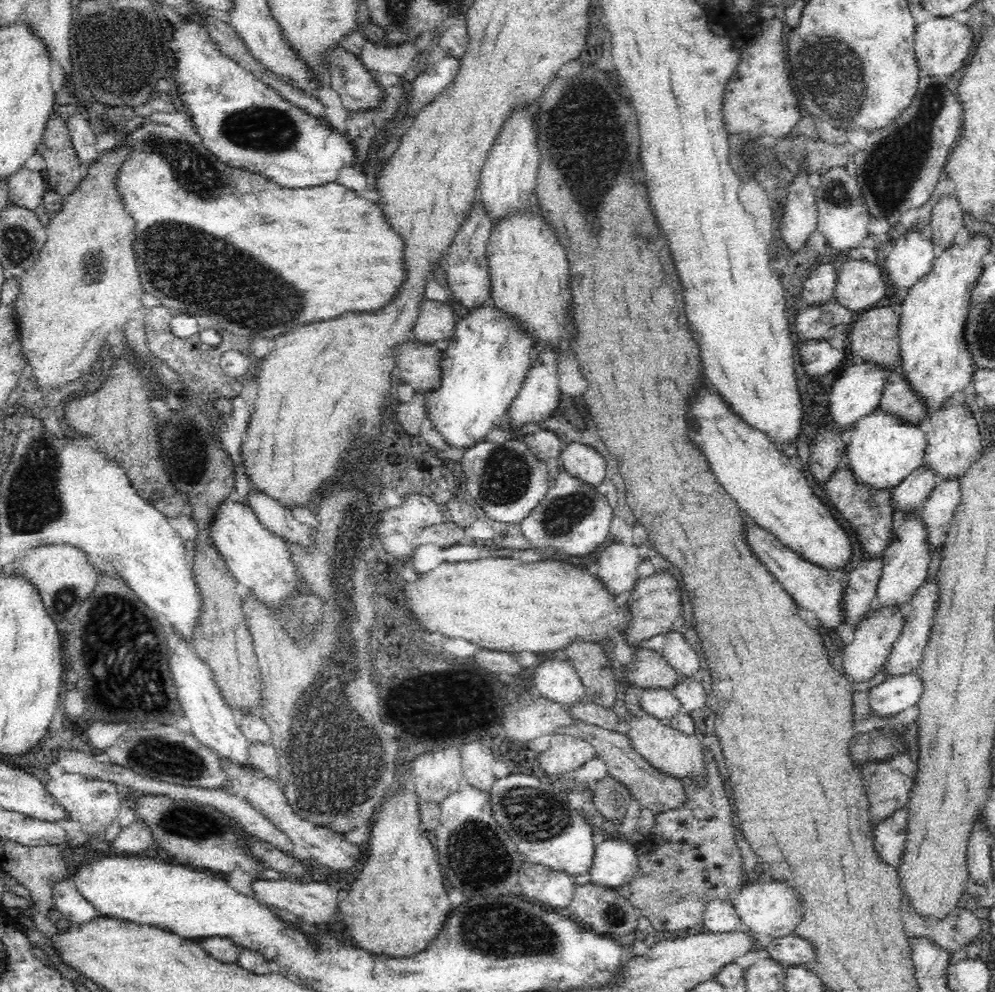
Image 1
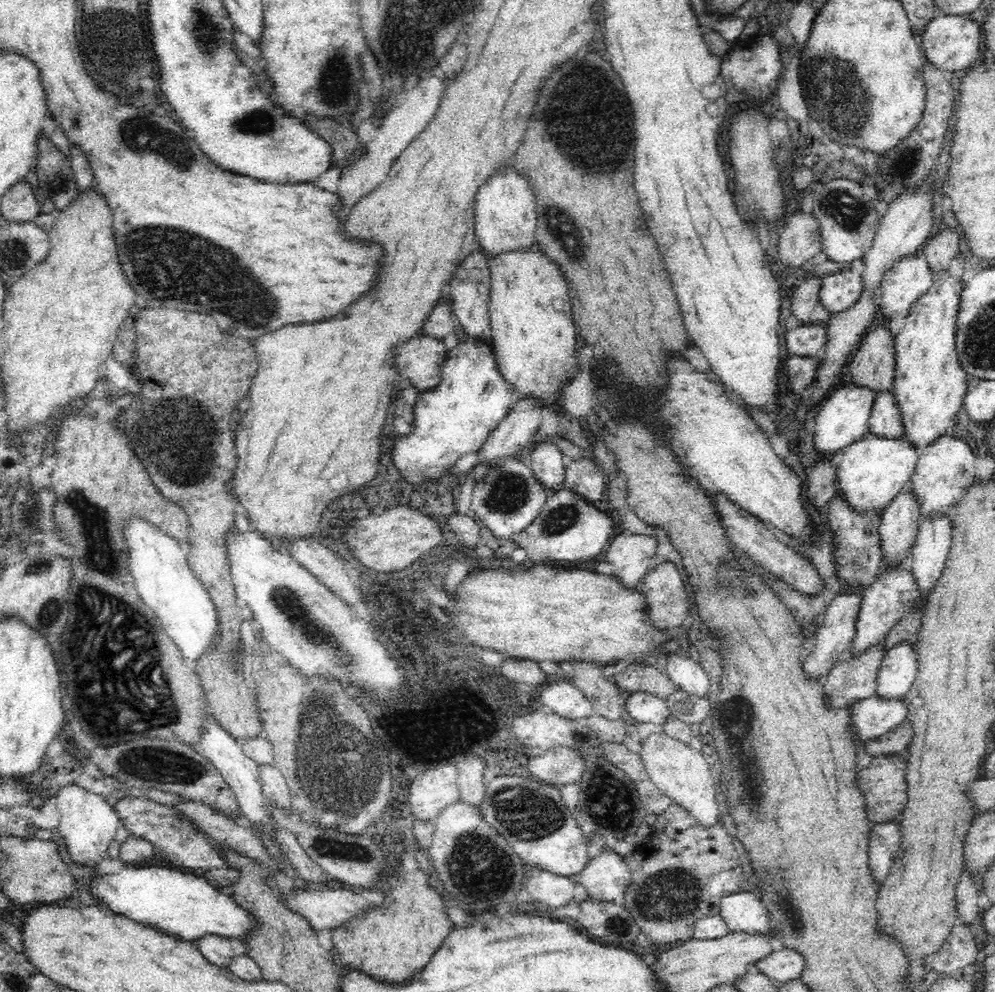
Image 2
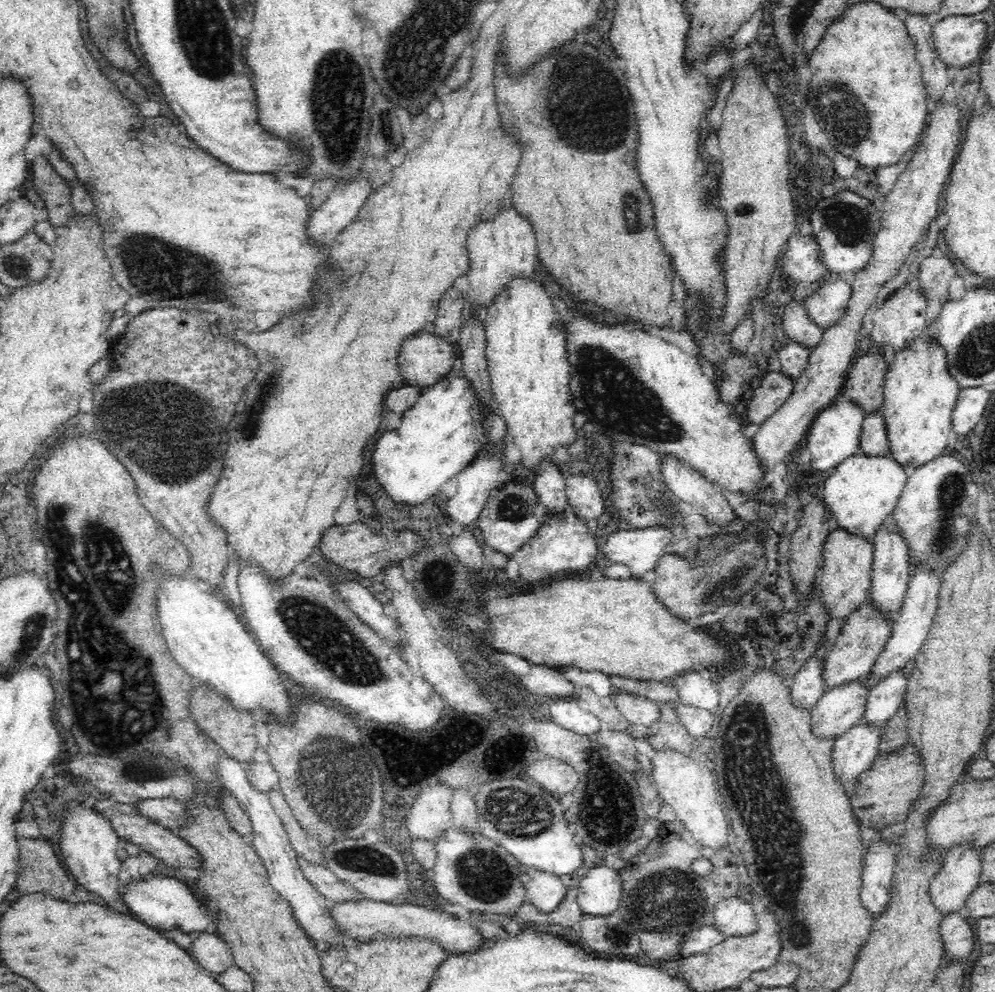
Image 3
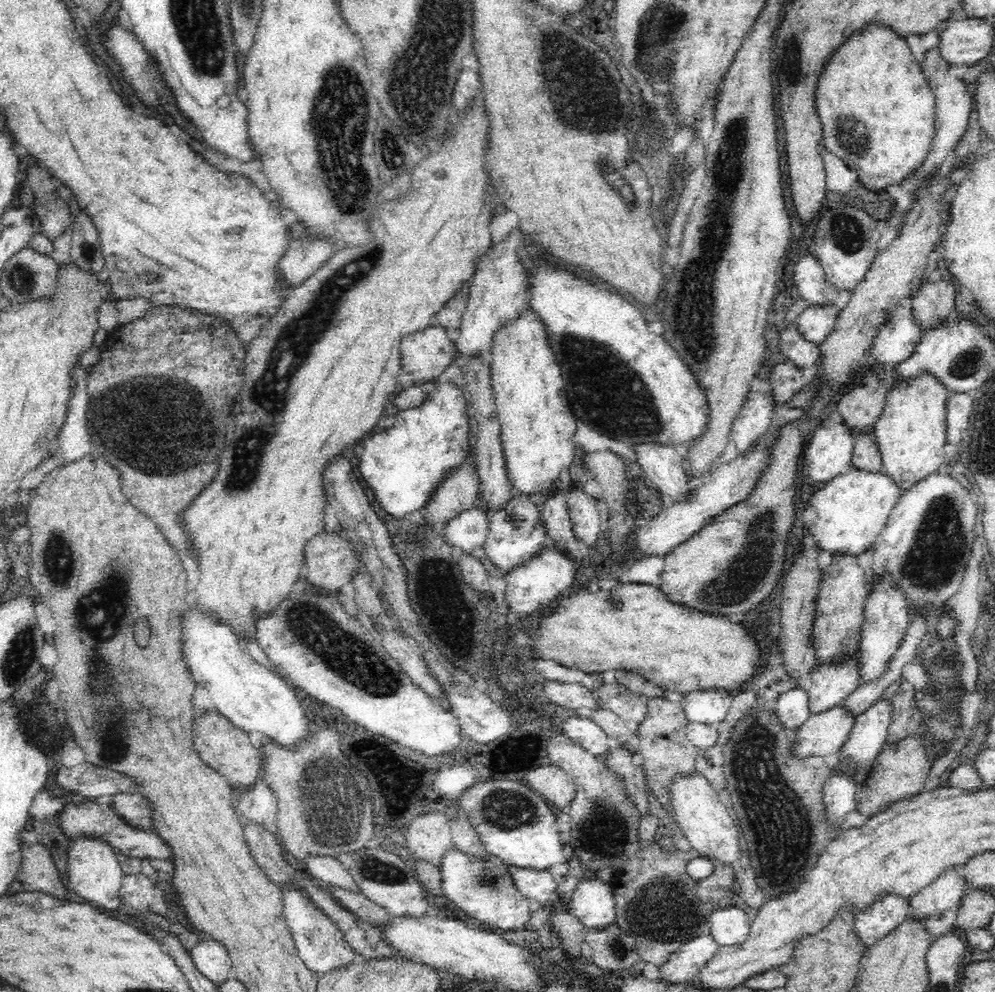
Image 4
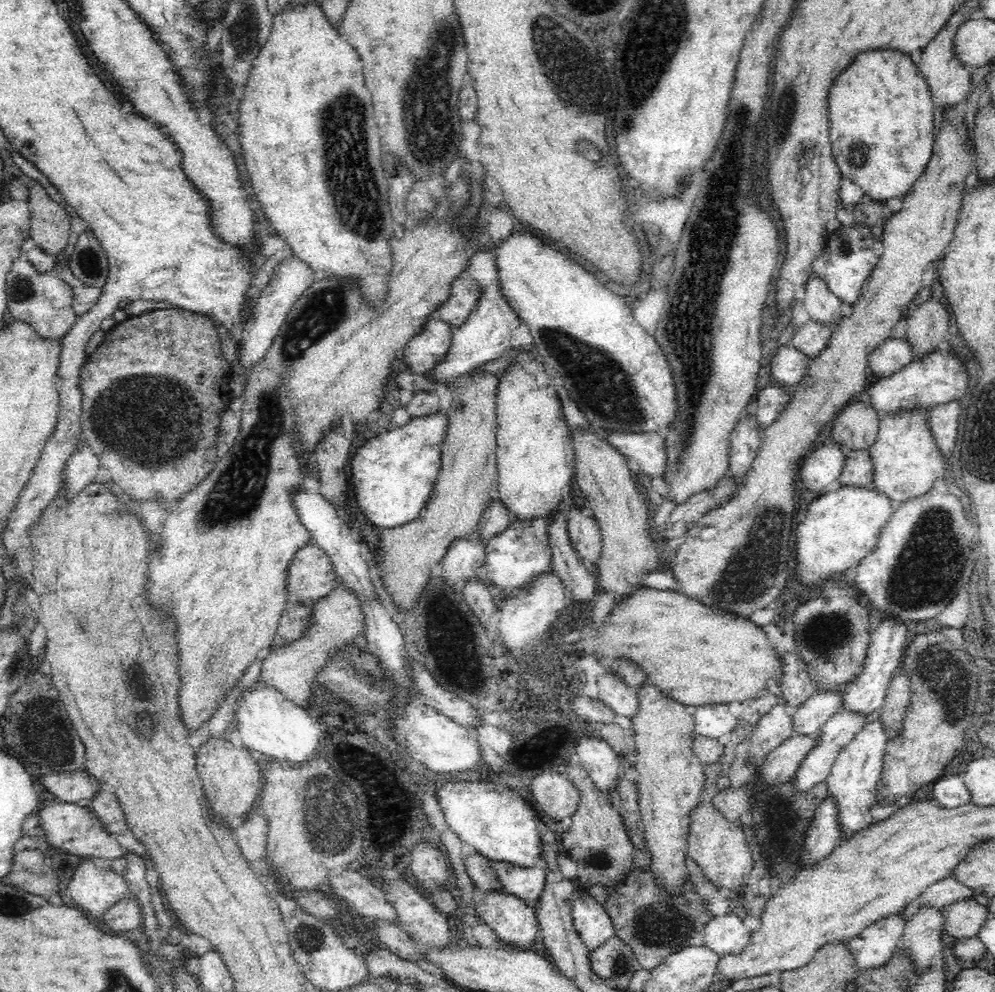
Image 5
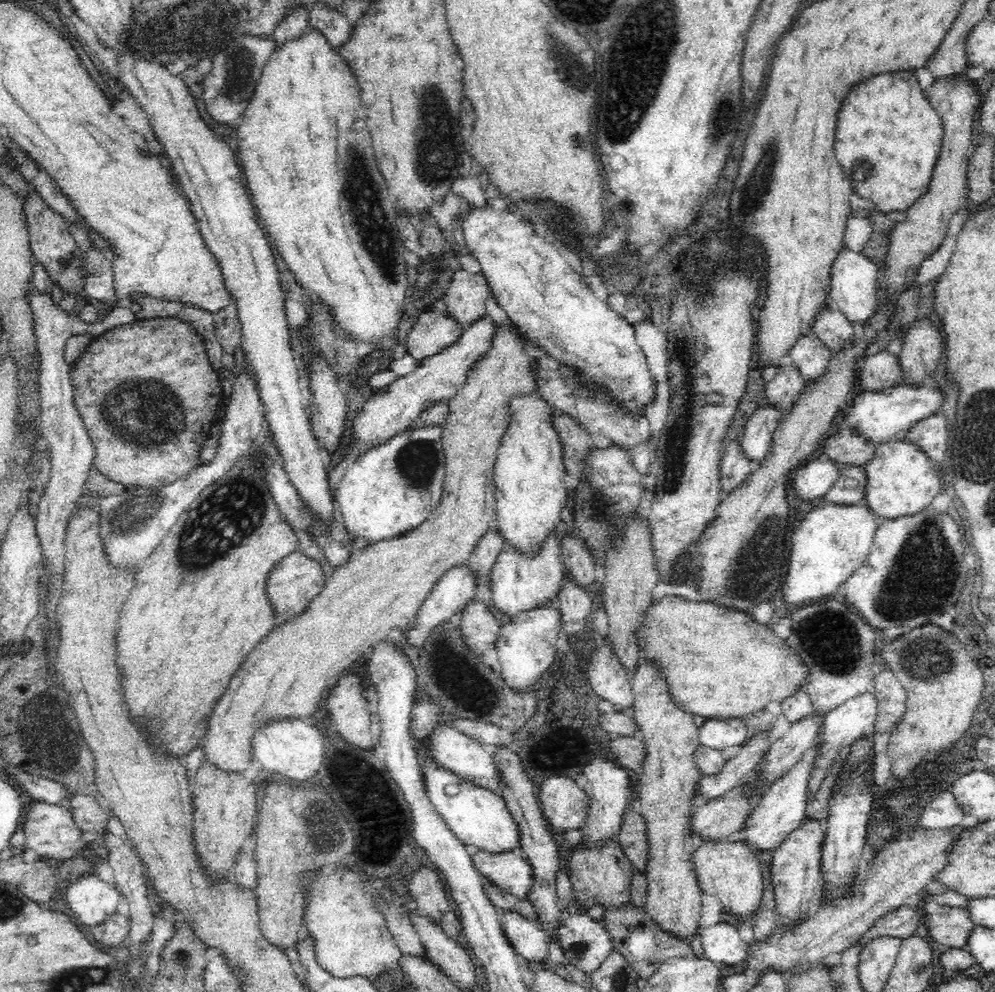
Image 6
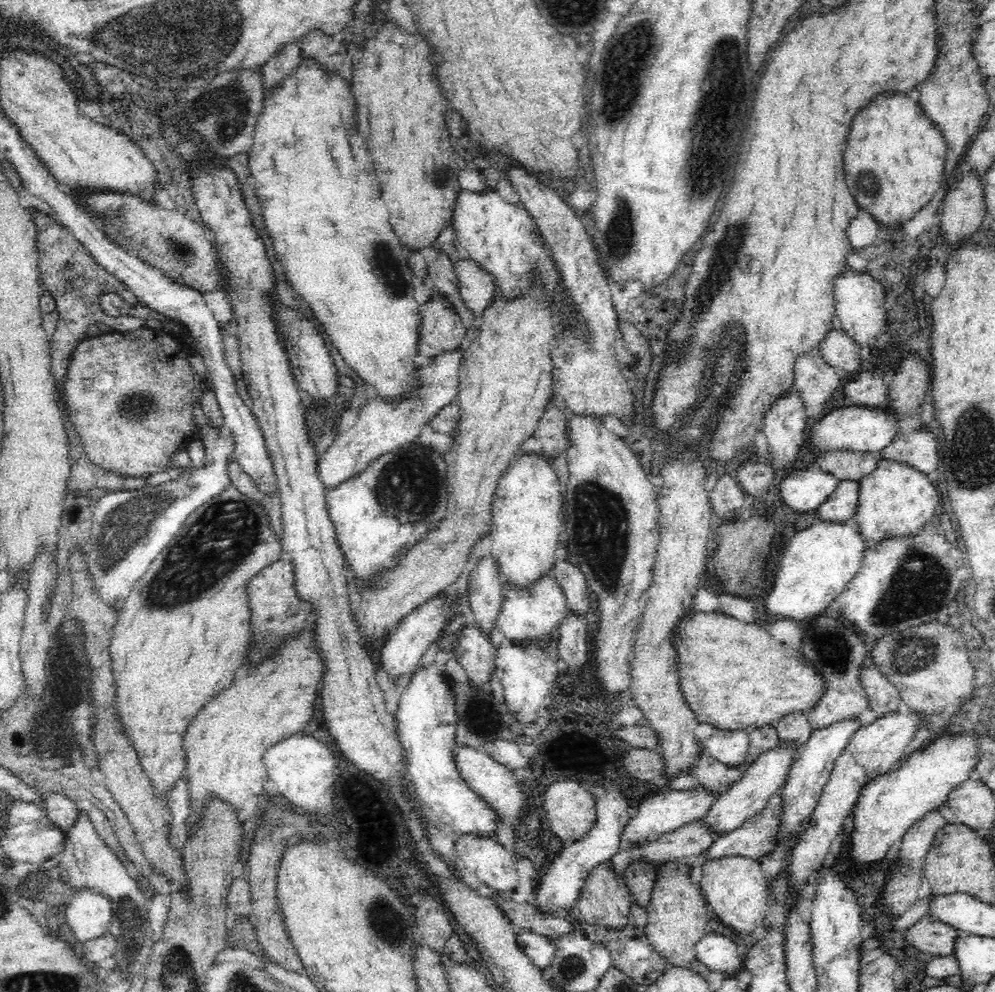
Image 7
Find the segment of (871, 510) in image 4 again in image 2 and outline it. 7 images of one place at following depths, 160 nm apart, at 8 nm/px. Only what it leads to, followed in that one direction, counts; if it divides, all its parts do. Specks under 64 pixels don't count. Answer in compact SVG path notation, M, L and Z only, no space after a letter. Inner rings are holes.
M869 431L845 446L842 461L838 464L838 488L844 491L846 499L856 509L883 511L900 491L912 487L912 476L920 456L920 448L916 447L906 436L882 437Z

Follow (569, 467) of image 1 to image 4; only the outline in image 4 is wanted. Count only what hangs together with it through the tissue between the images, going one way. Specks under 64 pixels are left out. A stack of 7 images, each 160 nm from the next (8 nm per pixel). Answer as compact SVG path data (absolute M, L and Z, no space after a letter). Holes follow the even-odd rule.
M578 484L567 494L569 517L575 537L582 540L586 546L593 547L596 544L602 527L598 501L598 498L588 496Z

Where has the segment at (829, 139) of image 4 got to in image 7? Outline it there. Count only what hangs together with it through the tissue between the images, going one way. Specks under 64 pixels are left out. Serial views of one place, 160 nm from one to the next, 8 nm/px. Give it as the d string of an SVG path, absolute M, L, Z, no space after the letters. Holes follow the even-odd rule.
M882 92L876 94L866 106L862 106L850 124L846 148L844 148L844 170L846 184L854 194L858 206L868 209L879 224L898 228L900 222L910 220L916 212L922 210L941 187L944 162L946 162L947 144L942 131L928 118L920 101L916 101L908 92Z

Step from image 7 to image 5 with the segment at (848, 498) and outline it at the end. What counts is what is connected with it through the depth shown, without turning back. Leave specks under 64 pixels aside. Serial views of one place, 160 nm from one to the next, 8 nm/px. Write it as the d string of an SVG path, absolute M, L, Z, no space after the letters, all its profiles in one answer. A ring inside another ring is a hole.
M859 448L846 451L846 462L837 484L868 485L874 480L874 463L870 450Z

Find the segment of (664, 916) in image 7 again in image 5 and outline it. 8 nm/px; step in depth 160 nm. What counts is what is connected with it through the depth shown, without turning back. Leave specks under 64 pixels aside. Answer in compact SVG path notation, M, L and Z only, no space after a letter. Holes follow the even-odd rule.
M646 682L638 688L639 710L636 717L628 724L635 732L636 765L640 773L638 778L640 813L644 819L644 834L646 847L650 849L651 864L649 865L656 881L672 891L679 891L684 879L688 879L686 869L688 821L706 780L706 764L694 754L693 740L695 737L695 722L689 707L674 701L654 685Z

